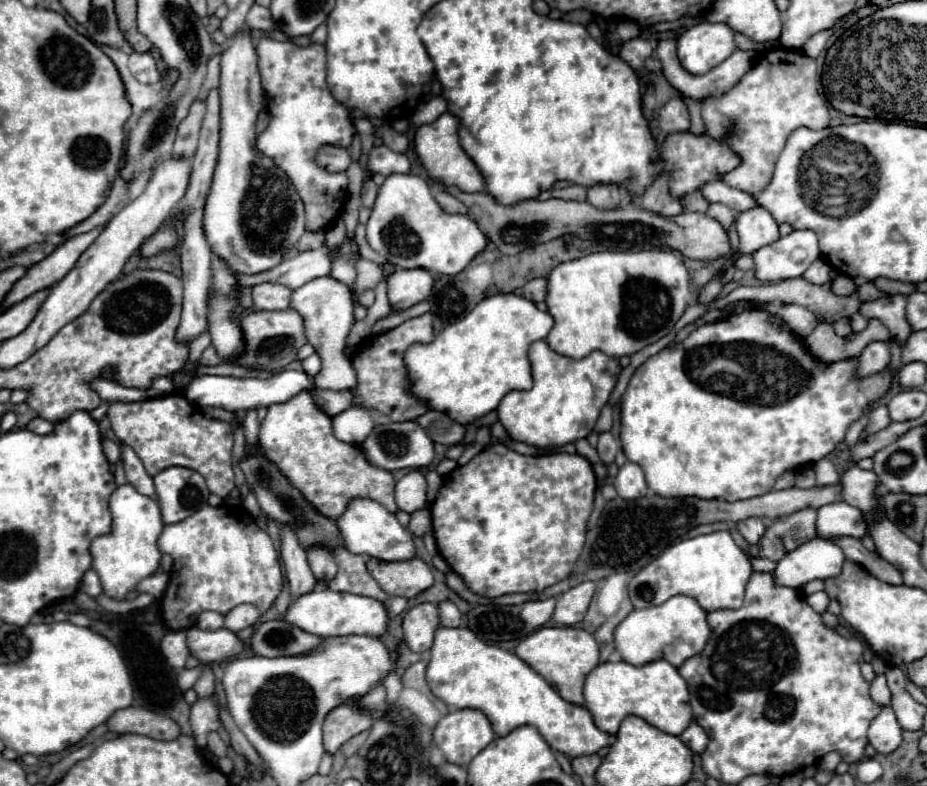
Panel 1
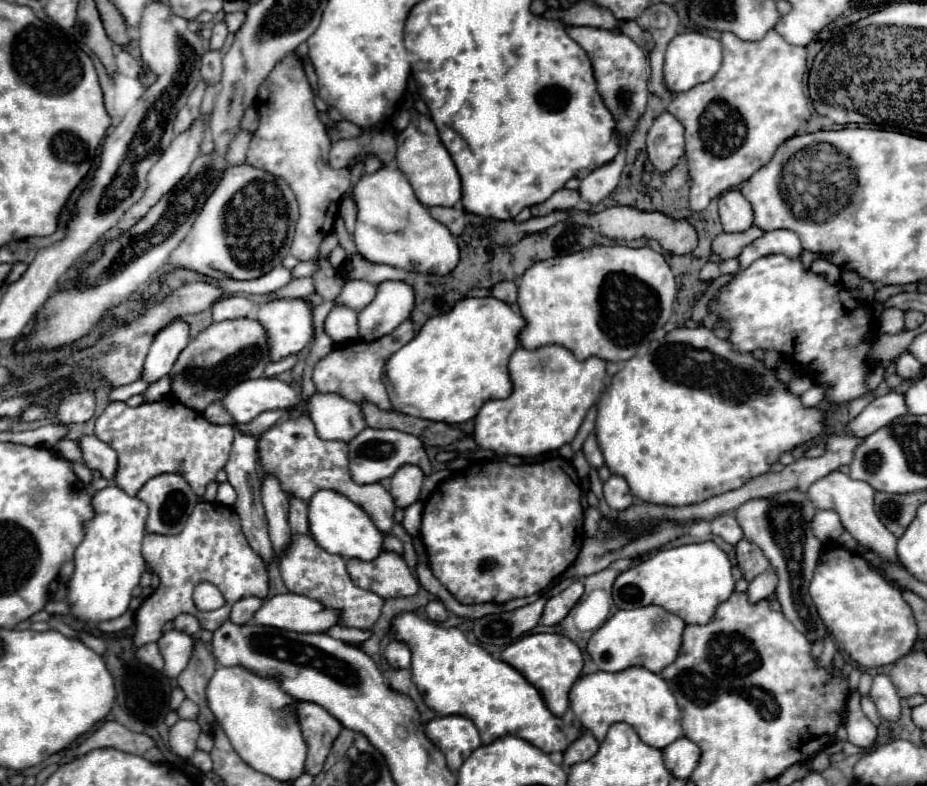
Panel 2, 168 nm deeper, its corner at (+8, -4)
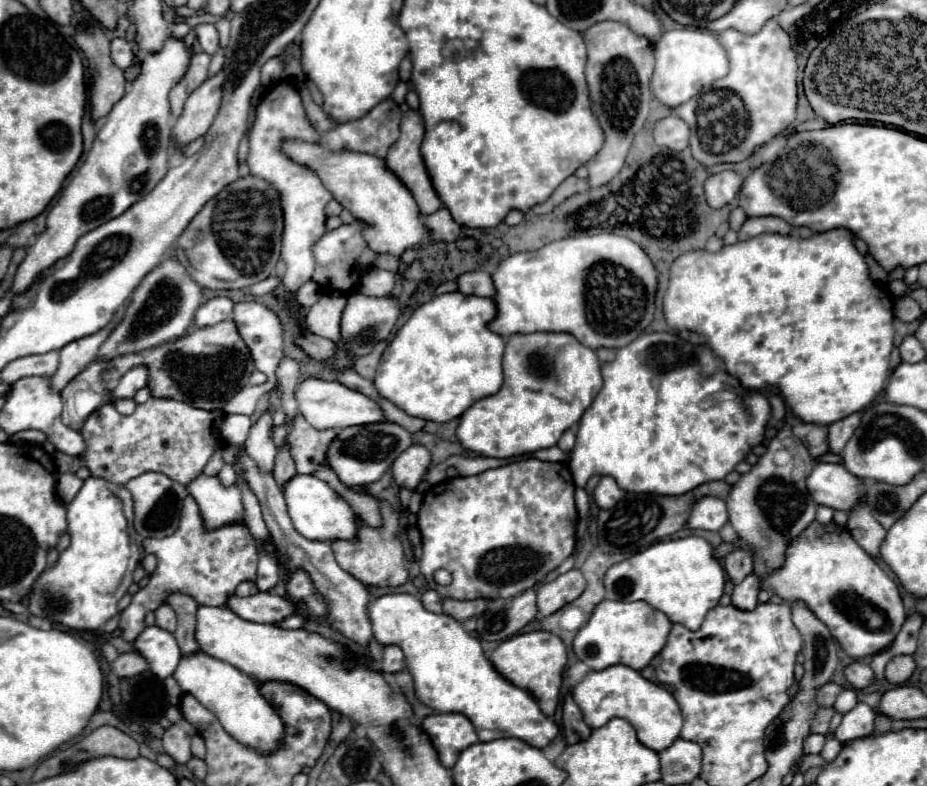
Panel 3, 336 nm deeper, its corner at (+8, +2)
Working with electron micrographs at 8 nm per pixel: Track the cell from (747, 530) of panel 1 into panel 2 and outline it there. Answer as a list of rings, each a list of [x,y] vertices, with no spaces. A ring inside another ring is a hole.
[[[719,515],[709,521],[709,527],[711,527],[711,533],[719,535],[723,541],[731,545],[737,545],[743,539],[741,527],[733,515]]]

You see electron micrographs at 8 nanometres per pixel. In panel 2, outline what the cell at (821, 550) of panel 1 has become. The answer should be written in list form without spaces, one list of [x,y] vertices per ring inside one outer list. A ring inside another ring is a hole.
[[[765,571],[761,575],[757,575],[749,587],[747,587],[747,599],[749,603],[759,603],[763,599],[767,599],[773,593],[773,587],[777,587],[777,577],[773,575],[773,571]]]

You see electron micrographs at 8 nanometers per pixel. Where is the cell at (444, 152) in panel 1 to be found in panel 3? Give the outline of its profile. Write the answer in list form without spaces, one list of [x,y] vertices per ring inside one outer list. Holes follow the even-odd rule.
[[[409,109],[407,111],[407,121],[405,121],[405,115],[401,119],[401,135],[399,139],[391,145],[387,157],[385,157],[385,163],[397,173],[397,177],[407,185],[407,189],[413,193],[419,209],[423,215],[429,215],[437,209],[443,207],[443,201],[441,197],[437,195],[437,191],[433,189],[431,185],[431,177],[427,173],[427,167],[425,167],[425,161],[423,161],[423,155],[421,155],[421,143],[423,143],[423,137],[425,137],[425,127],[423,127],[423,119],[417,111]]]

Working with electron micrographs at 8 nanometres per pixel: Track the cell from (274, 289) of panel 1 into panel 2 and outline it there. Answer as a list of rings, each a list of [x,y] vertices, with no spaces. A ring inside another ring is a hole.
[[[225,297],[211,307],[213,321],[227,321],[227,319],[241,319],[251,317],[255,311],[255,303],[245,297]]]

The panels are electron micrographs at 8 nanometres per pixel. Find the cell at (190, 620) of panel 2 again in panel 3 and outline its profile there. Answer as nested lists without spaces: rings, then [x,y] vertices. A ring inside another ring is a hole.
[[[161,605],[155,611],[155,617],[157,617],[157,627],[161,627],[161,629],[167,629],[173,633],[173,629],[177,627],[177,615],[169,605]]]

